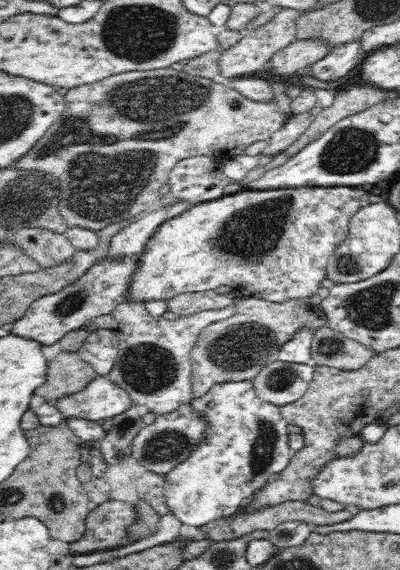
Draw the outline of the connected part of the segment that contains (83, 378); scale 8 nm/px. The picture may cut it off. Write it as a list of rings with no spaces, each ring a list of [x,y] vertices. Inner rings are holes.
[[[62,351],[48,363],[47,378],[37,389],[47,402],[81,391],[99,375],[76,352]]]

